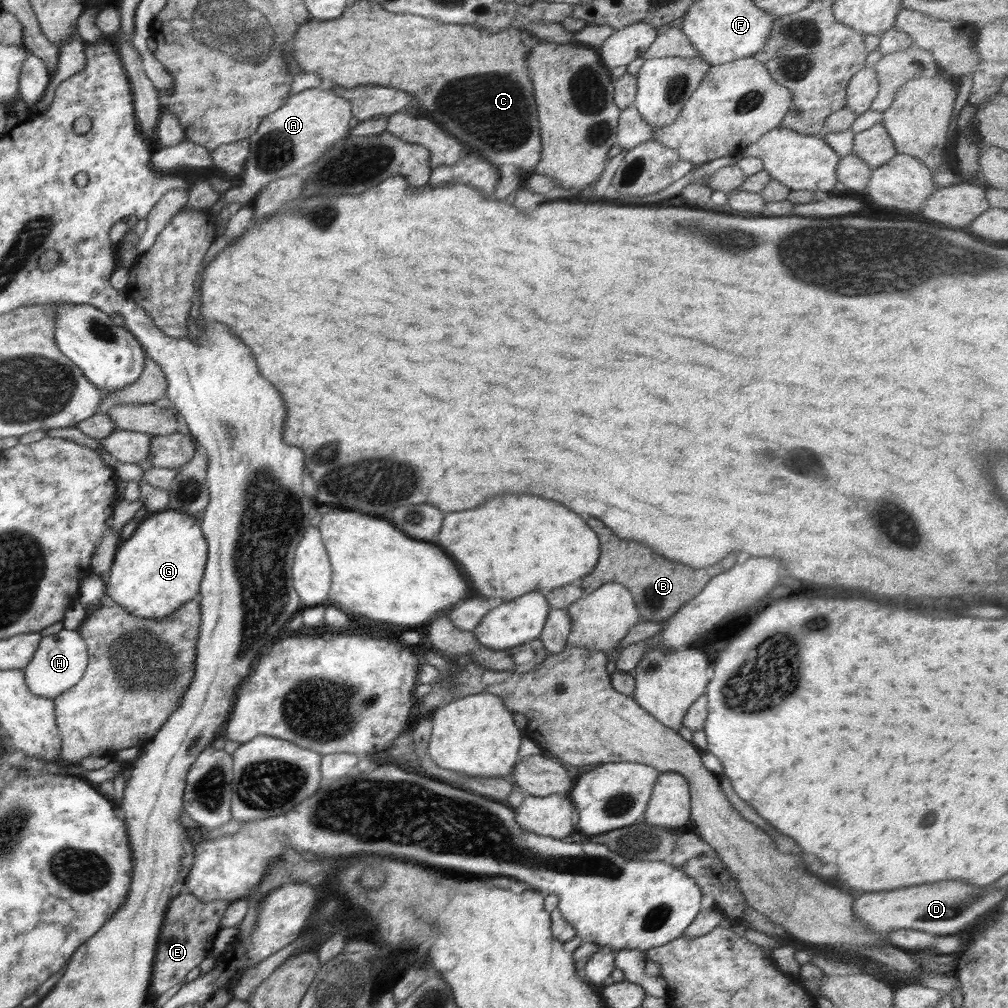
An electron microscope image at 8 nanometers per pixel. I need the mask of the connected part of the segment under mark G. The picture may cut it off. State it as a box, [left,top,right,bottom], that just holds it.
[106,509,207,620]

